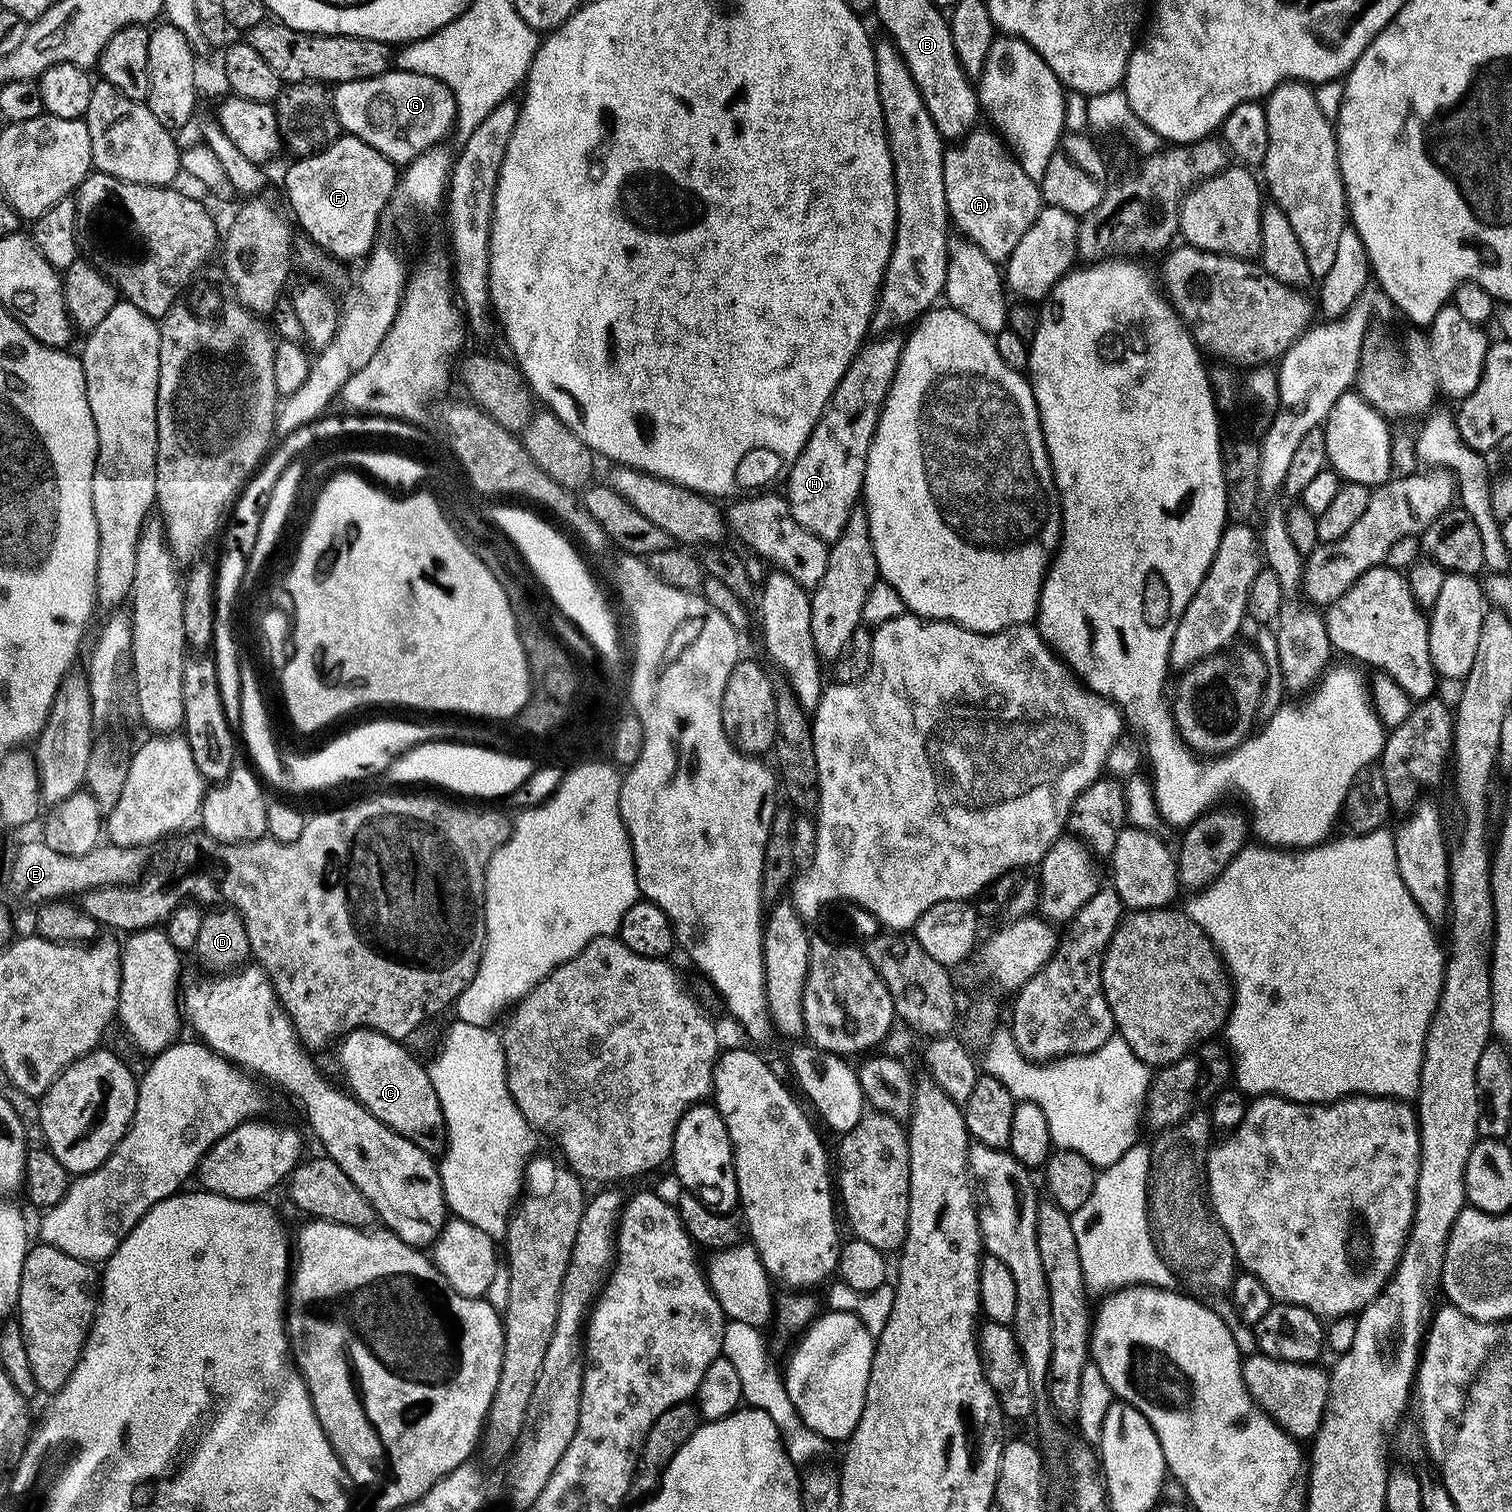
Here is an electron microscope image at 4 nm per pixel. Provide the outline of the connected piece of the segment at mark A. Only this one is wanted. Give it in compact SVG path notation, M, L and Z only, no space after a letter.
M991 129L969 131L961 142L947 147L943 158L943 185L951 223L963 228L963 235L977 244L992 261L1002 264L1011 256L1022 235L1037 220L1044 207L1039 183L1029 178L1003 139Z

